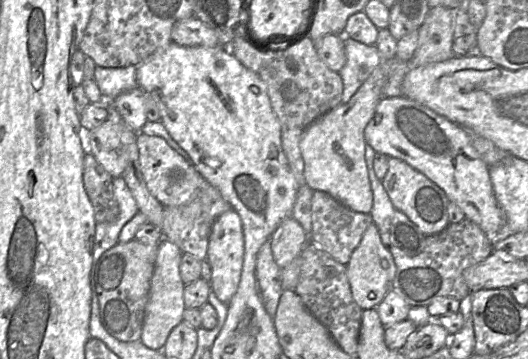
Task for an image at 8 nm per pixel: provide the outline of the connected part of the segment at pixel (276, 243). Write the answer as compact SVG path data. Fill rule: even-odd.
M295 218L284 219L270 238L272 254L279 268L283 269L298 257L309 239Z

